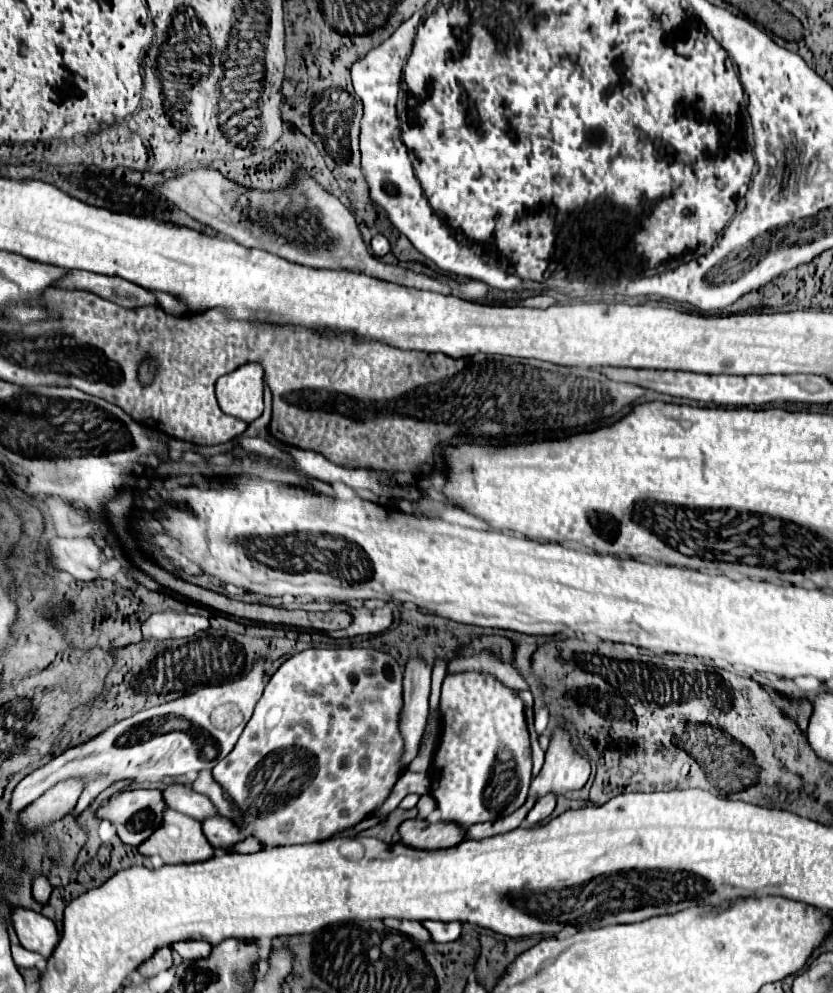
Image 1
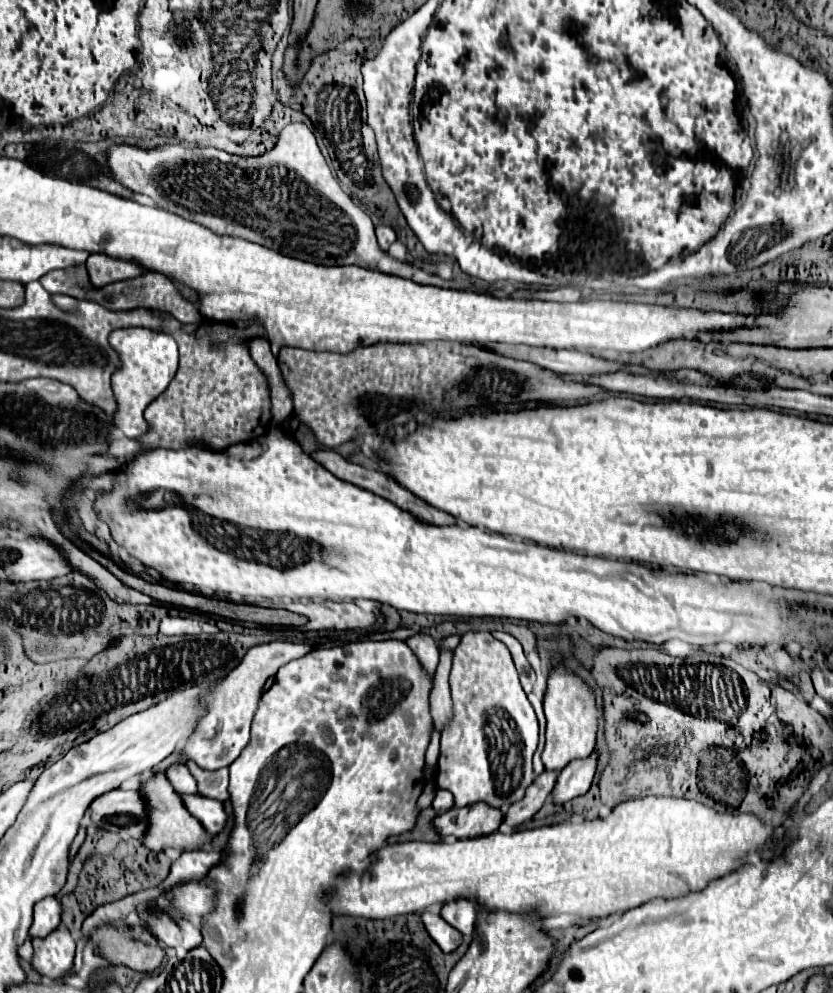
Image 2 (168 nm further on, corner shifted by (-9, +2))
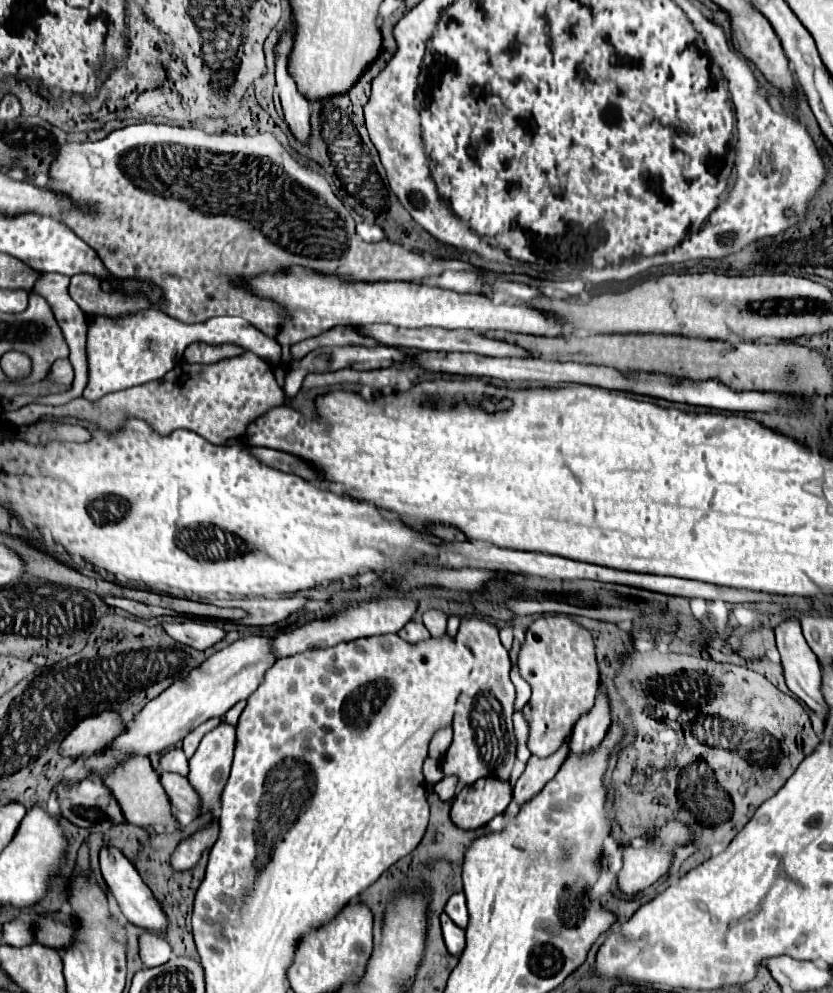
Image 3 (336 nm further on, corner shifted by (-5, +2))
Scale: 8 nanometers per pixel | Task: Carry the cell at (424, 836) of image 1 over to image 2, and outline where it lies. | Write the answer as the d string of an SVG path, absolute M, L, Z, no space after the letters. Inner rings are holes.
M472 803L470 807L452 807L434 819L434 827L442 837L468 839L478 835L488 835L496 831L502 823L504 813L488 803Z

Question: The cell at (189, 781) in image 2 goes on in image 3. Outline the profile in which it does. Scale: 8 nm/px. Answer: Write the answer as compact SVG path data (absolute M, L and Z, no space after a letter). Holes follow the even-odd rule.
M170 749L160 759L160 771L178 773L182 777L188 777L188 759L184 757L182 749Z

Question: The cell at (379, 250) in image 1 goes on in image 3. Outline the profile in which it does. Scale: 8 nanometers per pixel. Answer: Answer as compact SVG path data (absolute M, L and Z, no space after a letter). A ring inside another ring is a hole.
M358 223L358 225L356 225L356 233L358 233L364 241L370 241L370 243L376 243L376 241L384 241L384 239L386 239L386 233L384 233L382 227L378 227L378 225Z

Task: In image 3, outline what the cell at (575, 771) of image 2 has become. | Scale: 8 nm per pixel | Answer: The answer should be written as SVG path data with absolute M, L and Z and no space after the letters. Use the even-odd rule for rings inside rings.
M600 687L600 693L596 697L596 703L588 715L584 715L572 731L570 737L570 755L586 755L592 753L602 739L606 737L610 727L610 717L608 717L608 697L604 687Z

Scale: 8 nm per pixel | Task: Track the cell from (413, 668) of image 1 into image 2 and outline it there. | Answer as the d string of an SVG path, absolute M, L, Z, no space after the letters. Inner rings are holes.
M416 633L416 635L408 637L406 643L416 653L416 657L424 665L424 669L428 673L434 673L436 671L436 665L438 665L438 641L432 635Z

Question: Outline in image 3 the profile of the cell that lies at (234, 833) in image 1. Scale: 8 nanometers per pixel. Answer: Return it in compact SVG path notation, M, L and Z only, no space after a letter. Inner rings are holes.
M162 773L162 787L168 793L170 801L178 811L184 811L192 817L198 817L202 813L202 799L198 797L198 791L188 783L186 777L176 773Z

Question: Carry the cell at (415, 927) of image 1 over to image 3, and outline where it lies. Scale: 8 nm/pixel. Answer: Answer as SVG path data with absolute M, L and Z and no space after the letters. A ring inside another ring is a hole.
M446 913L440 915L440 925L442 925L442 937L444 937L448 951L452 955L462 953L464 951L464 931L460 927L456 927Z

